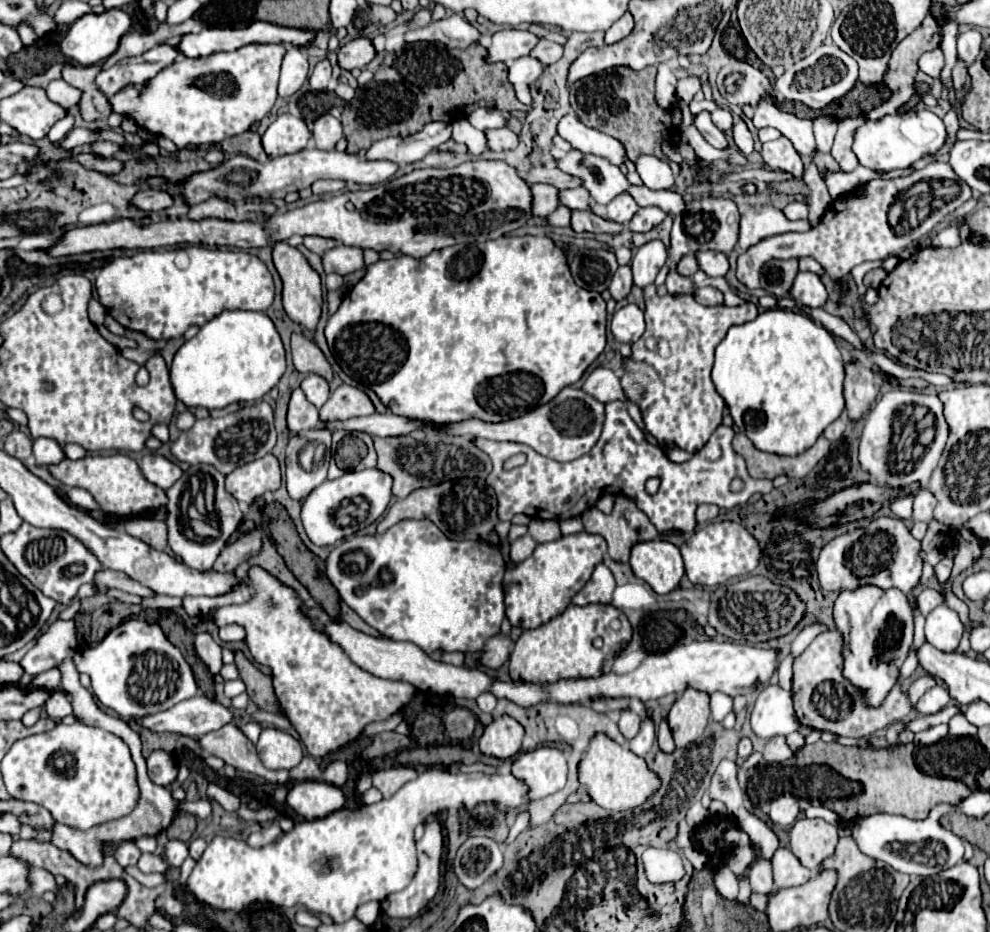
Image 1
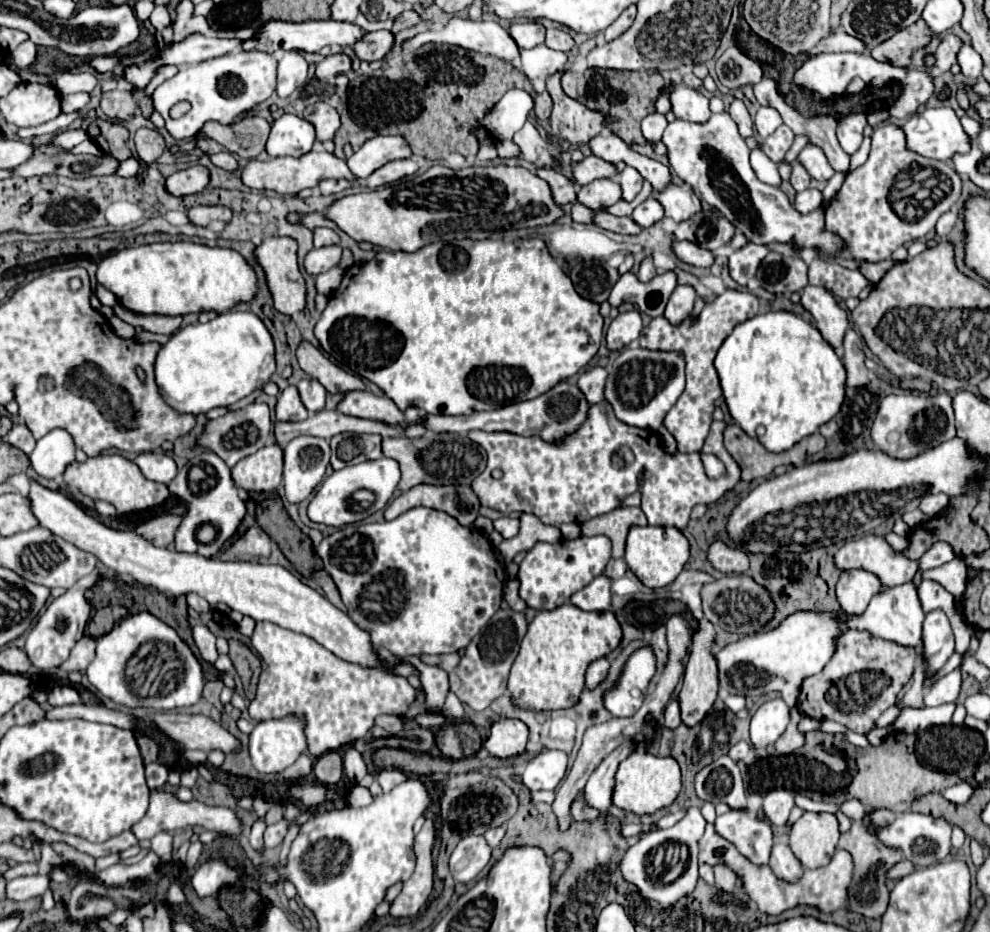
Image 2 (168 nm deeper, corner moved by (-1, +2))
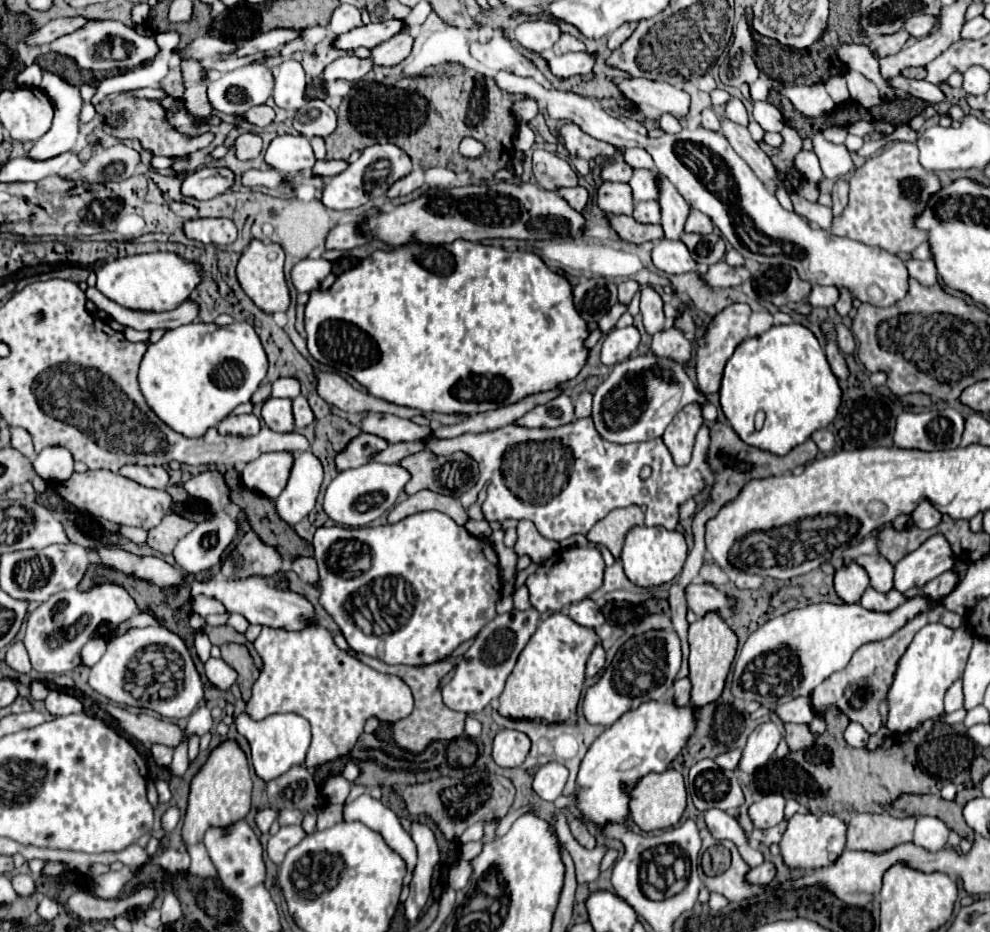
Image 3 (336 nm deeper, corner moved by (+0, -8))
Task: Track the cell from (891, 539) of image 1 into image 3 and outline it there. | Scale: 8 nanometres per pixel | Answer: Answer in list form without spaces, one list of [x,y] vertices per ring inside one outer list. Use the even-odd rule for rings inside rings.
[[[859,555],[855,559],[869,573],[871,587],[885,593],[893,589],[893,565],[881,555]]]

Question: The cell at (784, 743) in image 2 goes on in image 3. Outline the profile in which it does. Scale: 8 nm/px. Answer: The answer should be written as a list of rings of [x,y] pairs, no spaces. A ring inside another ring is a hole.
[[[785,723],[785,741],[791,751],[805,749],[813,745],[815,733],[809,729],[809,725],[797,725],[797,723]]]

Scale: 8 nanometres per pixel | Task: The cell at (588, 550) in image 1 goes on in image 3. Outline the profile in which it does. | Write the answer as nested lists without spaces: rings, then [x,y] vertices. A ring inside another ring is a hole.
[[[597,547],[587,549],[561,549],[561,553],[547,559],[541,569],[527,579],[527,587],[531,593],[531,605],[539,611],[563,611],[563,607],[577,603],[597,591],[603,585],[603,557]]]

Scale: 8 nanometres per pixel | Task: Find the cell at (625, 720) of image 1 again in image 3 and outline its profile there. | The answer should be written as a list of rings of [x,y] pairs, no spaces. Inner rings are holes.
[[[673,629],[669,631],[647,631],[633,635],[615,653],[603,675],[591,685],[583,697],[583,715],[591,725],[613,725],[625,711],[633,709],[633,695],[651,695],[661,701],[671,691],[675,677],[681,667],[681,641]]]

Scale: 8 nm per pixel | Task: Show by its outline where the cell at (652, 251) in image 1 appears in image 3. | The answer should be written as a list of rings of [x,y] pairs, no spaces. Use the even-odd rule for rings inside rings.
[[[653,287],[641,289],[641,317],[643,317],[643,327],[649,335],[655,335],[665,329],[667,319],[663,315],[663,301]]]

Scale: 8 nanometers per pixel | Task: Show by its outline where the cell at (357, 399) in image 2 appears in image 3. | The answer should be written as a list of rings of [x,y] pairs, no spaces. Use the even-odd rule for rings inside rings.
[[[367,413],[361,427],[365,433],[383,437],[389,443],[423,441],[435,455],[451,455],[455,451],[471,455],[471,459],[477,461],[481,475],[479,481],[461,495],[461,505],[469,509],[469,505],[477,501],[483,485],[491,483],[491,491],[487,491],[487,497],[481,503],[487,521],[529,519],[545,539],[553,541],[563,541],[577,533],[587,535],[587,531],[609,511],[629,505],[649,507],[645,525],[675,529],[679,523],[679,505],[701,493],[705,485],[713,485],[713,473],[705,463],[709,447],[707,427],[701,427],[693,459],[685,467],[677,467],[673,463],[661,437],[631,445],[609,443],[595,431],[591,417],[577,419],[557,429],[505,425],[495,431],[465,433],[453,439],[437,439],[433,437],[433,429],[429,425],[417,425],[409,419],[387,413]],[[519,437],[525,437],[525,441],[519,441]],[[643,465],[653,469],[647,481],[639,477]]]

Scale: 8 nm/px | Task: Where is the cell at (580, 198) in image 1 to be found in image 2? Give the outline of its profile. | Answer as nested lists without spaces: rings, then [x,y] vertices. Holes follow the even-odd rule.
[[[596,179],[580,187],[576,193],[576,201],[594,211],[612,207],[614,203],[620,201],[620,197],[622,197],[622,189],[612,179]]]

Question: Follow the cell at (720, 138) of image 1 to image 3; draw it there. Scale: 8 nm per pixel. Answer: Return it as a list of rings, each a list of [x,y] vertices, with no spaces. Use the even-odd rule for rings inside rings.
[[[617,79],[615,81],[625,99],[633,101],[647,118],[658,118],[660,113],[683,117],[689,111],[689,95],[669,83],[651,79]]]

